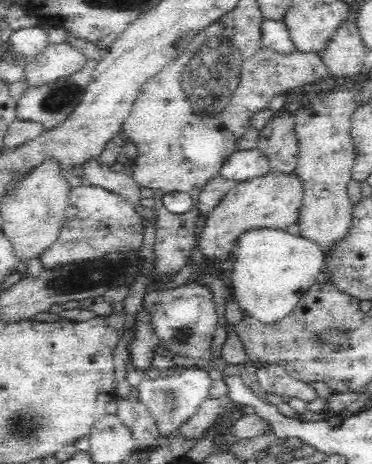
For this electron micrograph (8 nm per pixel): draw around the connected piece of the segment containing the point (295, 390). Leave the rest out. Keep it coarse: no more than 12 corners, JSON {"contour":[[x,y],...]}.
{"contour":[[260,364],[260,390],[314,402],[320,394],[292,376],[284,366]]}

